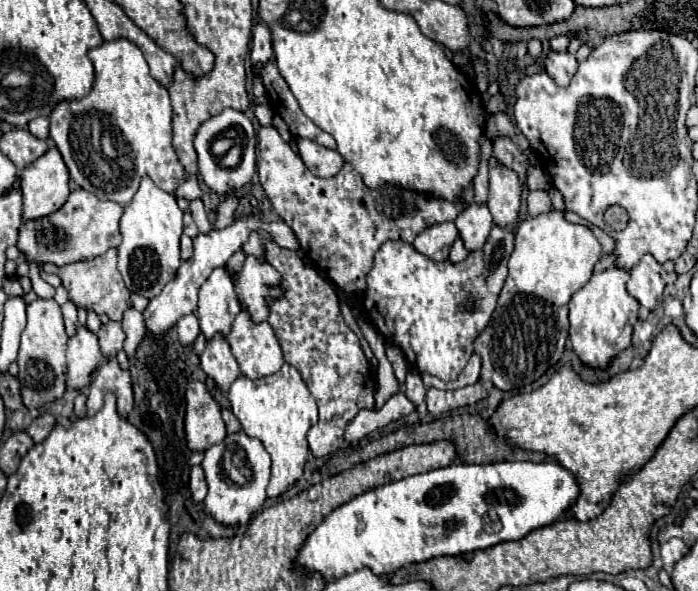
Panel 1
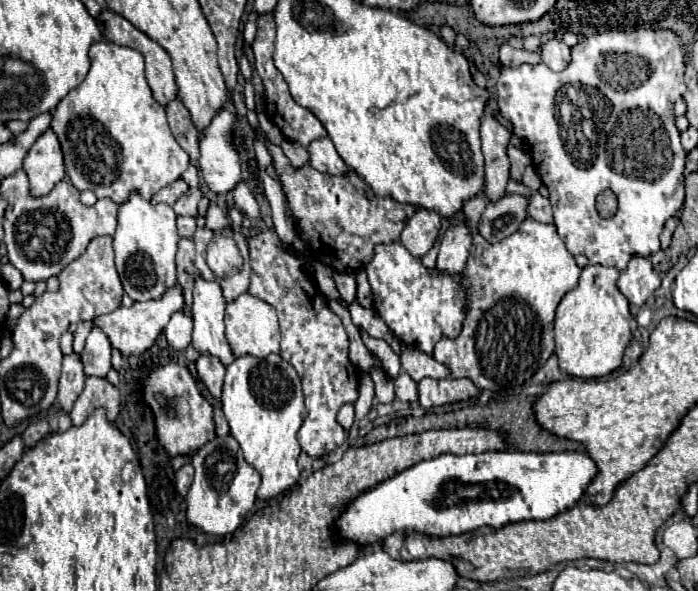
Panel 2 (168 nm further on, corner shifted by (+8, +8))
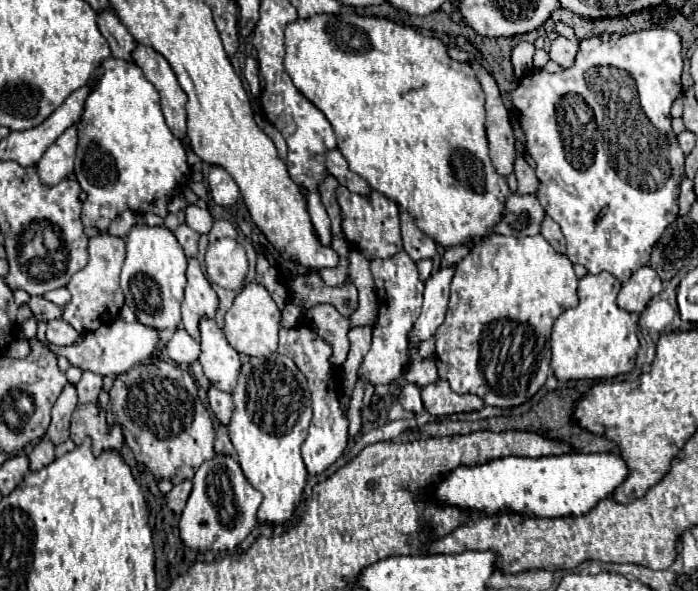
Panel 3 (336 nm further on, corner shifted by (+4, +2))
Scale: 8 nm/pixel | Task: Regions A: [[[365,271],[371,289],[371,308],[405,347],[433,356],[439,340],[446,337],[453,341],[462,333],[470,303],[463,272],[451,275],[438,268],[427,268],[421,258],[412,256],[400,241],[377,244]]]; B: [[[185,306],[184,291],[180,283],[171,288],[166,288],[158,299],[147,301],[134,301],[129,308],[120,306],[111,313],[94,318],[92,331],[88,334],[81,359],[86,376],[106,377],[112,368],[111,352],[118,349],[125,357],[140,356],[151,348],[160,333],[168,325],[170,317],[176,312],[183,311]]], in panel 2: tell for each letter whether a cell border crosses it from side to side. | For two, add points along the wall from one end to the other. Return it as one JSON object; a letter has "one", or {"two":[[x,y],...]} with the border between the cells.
{"A":"one","B":{"two":[[94,325],[97,325],[107,335],[109,344],[113,348]]}}

